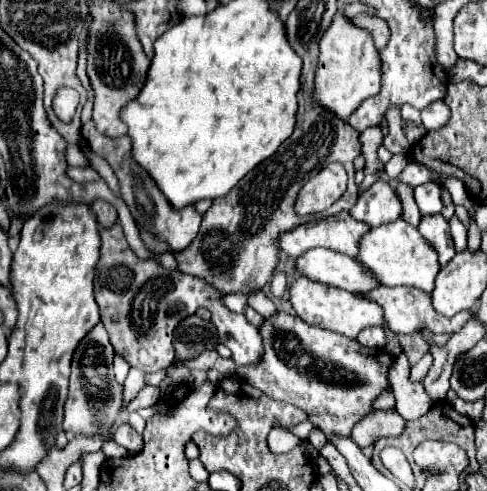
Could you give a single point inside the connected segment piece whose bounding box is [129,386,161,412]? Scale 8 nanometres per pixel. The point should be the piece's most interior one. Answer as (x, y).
(147, 396)

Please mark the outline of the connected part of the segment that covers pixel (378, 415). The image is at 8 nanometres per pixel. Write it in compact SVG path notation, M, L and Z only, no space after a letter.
M375 410L355 424L351 438L357 446L365 448L373 444L379 436L399 436L403 432L403 426L405 420L397 410Z

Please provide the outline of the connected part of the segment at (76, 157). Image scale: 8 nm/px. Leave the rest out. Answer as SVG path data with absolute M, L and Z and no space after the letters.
M77 146L67 148L67 162L69 162L69 166L75 166L75 168L89 168L87 158L79 152Z

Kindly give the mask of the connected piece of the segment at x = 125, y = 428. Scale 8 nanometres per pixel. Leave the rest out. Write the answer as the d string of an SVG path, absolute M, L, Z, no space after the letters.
M121 424L117 430L115 430L115 442L131 452L135 450L141 450L143 446L143 438L129 426L129 424Z

